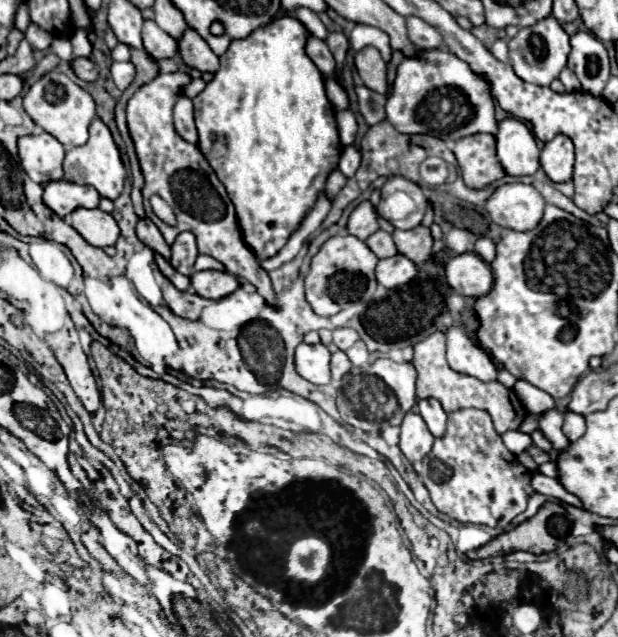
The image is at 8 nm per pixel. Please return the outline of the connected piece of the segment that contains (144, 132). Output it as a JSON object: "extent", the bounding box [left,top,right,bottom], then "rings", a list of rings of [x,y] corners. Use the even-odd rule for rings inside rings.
{"extent":[126,71,278,307],"rings":[[[180,71],[178,73],[160,73],[156,79],[142,85],[132,95],[132,99],[128,101],[128,107],[126,107],[128,131],[134,141],[134,149],[136,149],[140,169],[144,175],[142,197],[144,197],[146,217],[154,221],[154,225],[160,229],[160,233],[164,235],[168,245],[172,245],[176,235],[182,231],[194,233],[200,253],[214,257],[232,275],[252,283],[270,307],[278,307],[278,299],[272,289],[268,273],[258,265],[258,259],[242,241],[242,233],[236,223],[234,205],[230,203],[230,199],[226,195],[224,185],[218,181],[216,173],[208,165],[206,157],[200,153],[198,145],[184,141],[174,129],[172,107],[174,107],[176,99],[182,95],[184,85],[190,81],[192,81],[192,77],[188,73],[180,73]],[[150,195],[160,195],[174,209],[176,219],[178,219],[176,227],[166,225],[164,221],[160,221],[154,215],[154,211],[148,203]]]}

